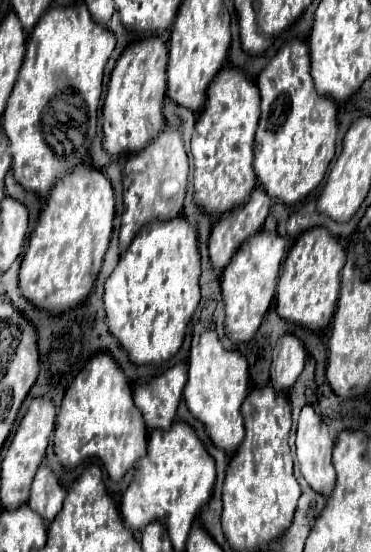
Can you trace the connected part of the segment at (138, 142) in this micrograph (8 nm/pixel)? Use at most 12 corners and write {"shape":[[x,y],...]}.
{"shape":[[131,43],[103,103],[103,151],[135,155],[165,127],[167,45]]}

